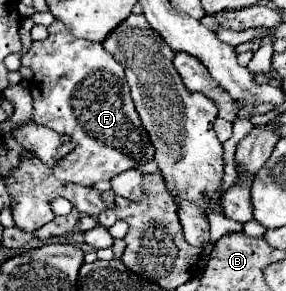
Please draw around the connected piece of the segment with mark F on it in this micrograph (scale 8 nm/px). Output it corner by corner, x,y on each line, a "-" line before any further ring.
54,21
48,25
48,37
42,41
32,41
30,49
20,61
24,67
34,71
34,83
30,83
30,93
34,99
34,123
50,127
62,135
70,135
76,143
76,149
70,151
58,165
54,165
52,171
58,179
78,185
94,185
98,181
110,181
126,169
154,161
154,147
134,109
124,67
120,67
120,63
106,53
100,43
78,39
64,23

